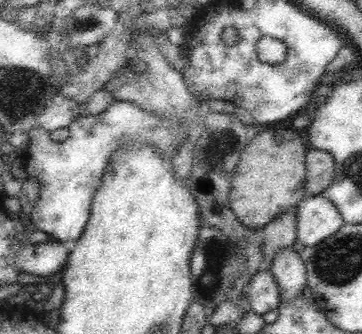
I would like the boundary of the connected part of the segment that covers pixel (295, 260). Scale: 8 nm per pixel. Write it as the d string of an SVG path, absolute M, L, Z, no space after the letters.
M292 247L281 249L271 263L271 274L277 282L280 291L280 299L293 299L303 293L305 286L309 285L306 273L306 264L302 256Z

